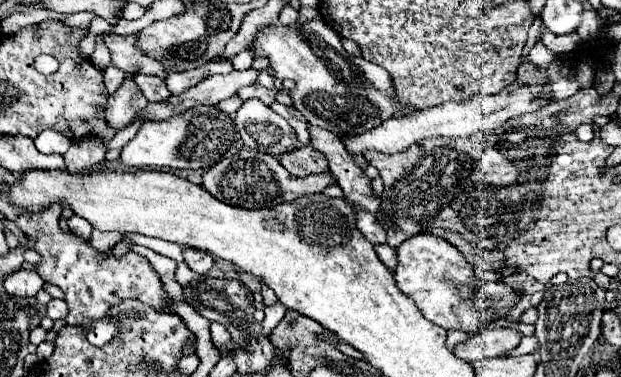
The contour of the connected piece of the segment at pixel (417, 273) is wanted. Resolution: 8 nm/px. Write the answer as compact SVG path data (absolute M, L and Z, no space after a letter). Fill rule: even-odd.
M417 234L405 240L401 246L397 246L397 260L399 260L397 268L393 270L397 286L417 304L417 308L427 320L445 330L461 330L465 334L475 334L479 328L485 326L483 318L491 320L495 316L505 316L505 312L509 312L519 298L519 294L505 282L479 280L473 266L465 260L465 256L445 238L433 234ZM463 284L473 286L477 292L491 298L493 306L481 312L475 308L475 304L463 300L457 294L457 288Z

